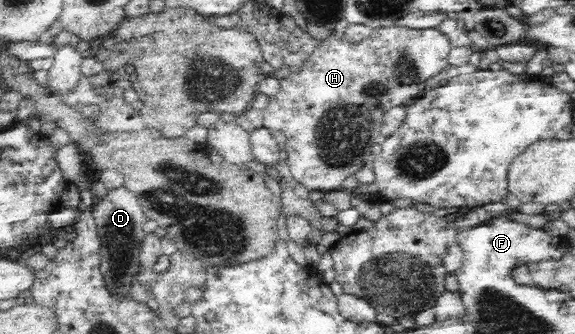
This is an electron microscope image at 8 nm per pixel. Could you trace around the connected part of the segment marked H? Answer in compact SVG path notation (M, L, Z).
M402 26L374 28L363 41L354 44L347 39L339 40L334 34L318 43L317 48L301 62L299 70L291 71L287 78L279 80L279 90L269 96L269 104L262 110L262 126L271 132L274 141L285 135L287 144L287 165L291 176L309 191L331 192L342 189L343 180L356 174L363 166L373 162L375 154L386 140L380 132L383 112L401 106L403 84L425 82L432 76L446 70L451 50L449 38L438 29L410 29Z

